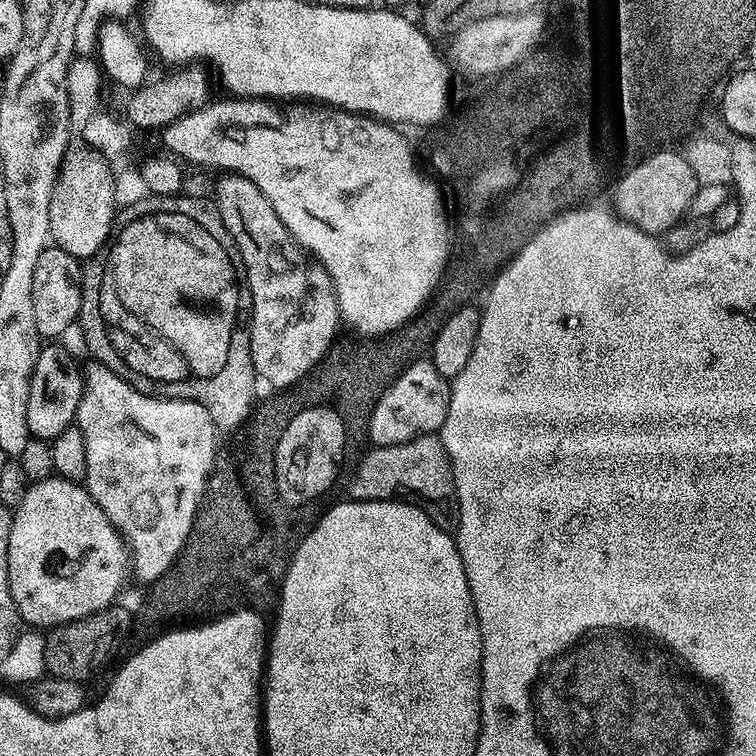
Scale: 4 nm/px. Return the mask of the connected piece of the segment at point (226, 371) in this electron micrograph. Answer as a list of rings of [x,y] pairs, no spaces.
[[[148,194],[143,198],[145,200],[136,200],[129,208],[121,207],[115,213],[108,240],[87,261],[82,272],[82,306],[78,317],[78,328],[84,331],[85,342],[88,343],[89,350],[96,355],[93,357],[107,366],[111,372],[118,374],[130,387],[145,392],[147,396],[158,396],[166,400],[172,400],[177,395],[196,397],[197,400],[203,400],[204,404],[208,405],[216,422],[234,424],[244,416],[251,393],[257,388],[251,376],[252,351],[248,337],[252,318],[252,295],[248,293],[248,279],[242,271],[244,266],[242,258],[222,218],[208,200],[195,200],[183,194],[174,196]]]

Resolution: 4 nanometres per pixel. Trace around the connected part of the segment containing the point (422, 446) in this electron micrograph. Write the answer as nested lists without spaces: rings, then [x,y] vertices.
[[[439,435],[416,436],[411,445],[372,453],[357,477],[357,496],[386,496],[400,493],[404,503],[422,509],[441,530],[455,533],[460,521],[460,503],[450,458]]]

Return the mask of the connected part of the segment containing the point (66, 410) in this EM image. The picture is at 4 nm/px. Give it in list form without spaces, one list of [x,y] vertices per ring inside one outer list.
[[[41,347],[34,374],[30,378],[30,398],[26,402],[29,437],[50,442],[62,434],[62,430],[73,427],[83,393],[82,368],[72,361],[71,354],[64,348]]]

